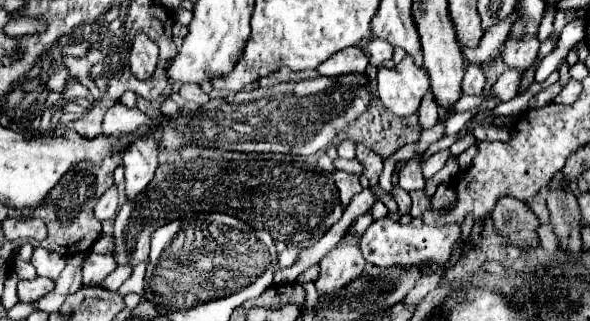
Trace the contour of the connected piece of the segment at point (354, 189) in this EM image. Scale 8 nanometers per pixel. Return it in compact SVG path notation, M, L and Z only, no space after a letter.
M335 172L335 184L339 188L339 194L341 194L341 202L343 206L347 208L351 198L361 192L361 184L359 184L359 176L357 174L349 174L349 172Z

